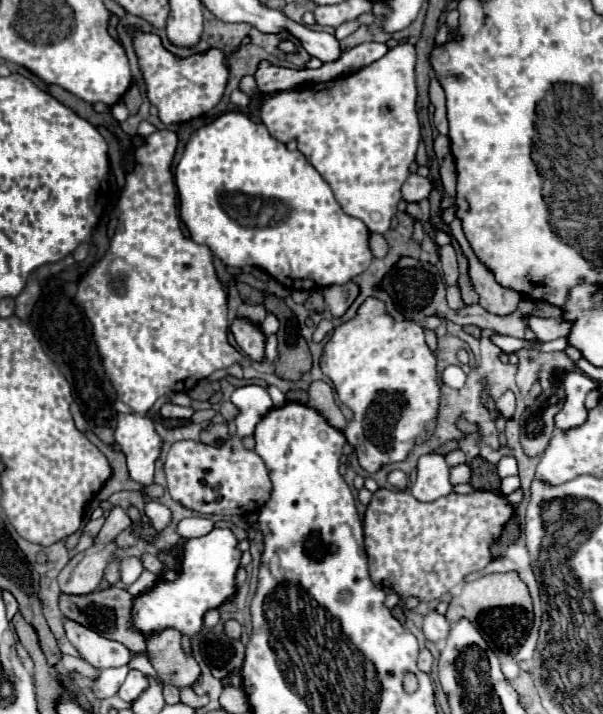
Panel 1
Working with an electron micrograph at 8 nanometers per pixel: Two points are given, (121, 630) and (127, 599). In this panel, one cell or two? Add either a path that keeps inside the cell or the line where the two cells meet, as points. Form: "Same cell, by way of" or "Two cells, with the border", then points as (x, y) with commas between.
Same cell, by way of (125, 615)

